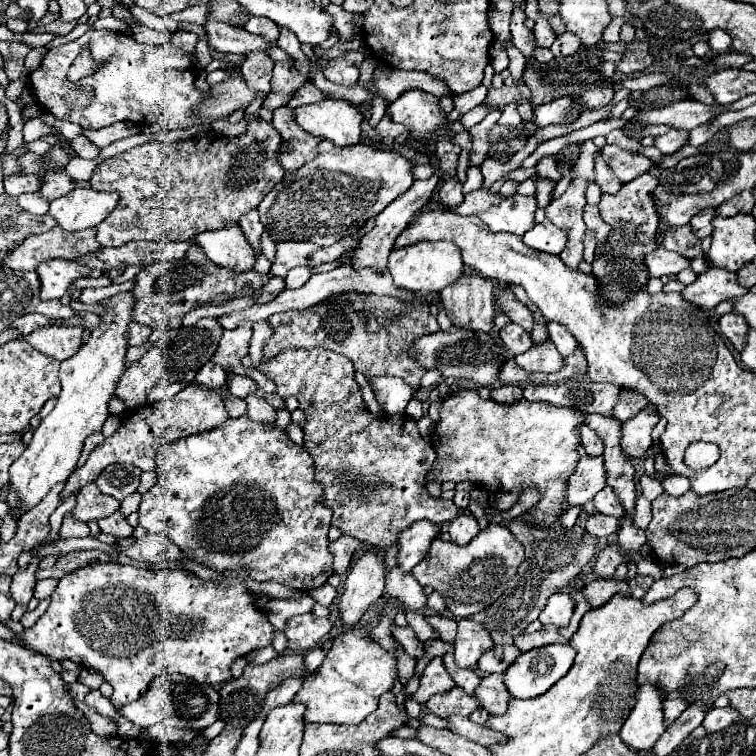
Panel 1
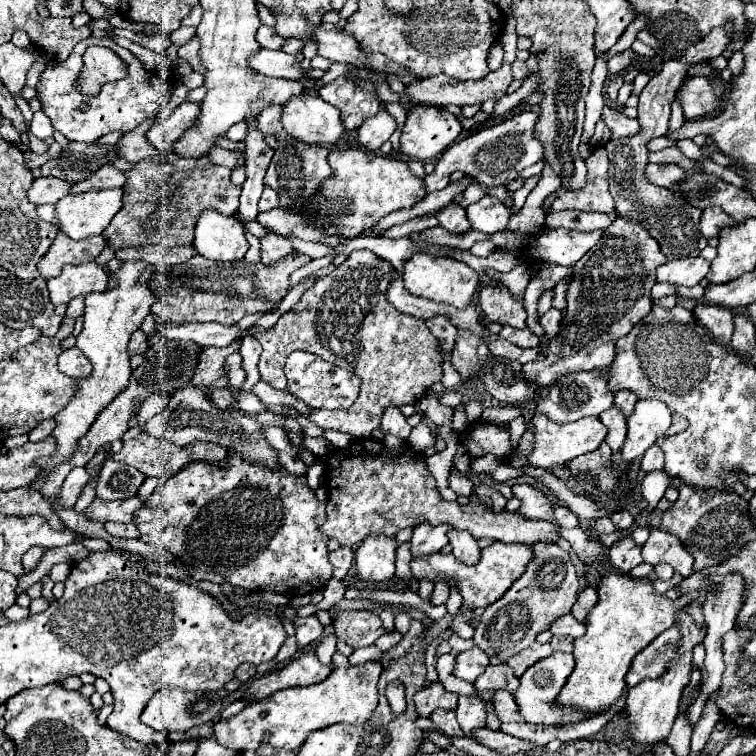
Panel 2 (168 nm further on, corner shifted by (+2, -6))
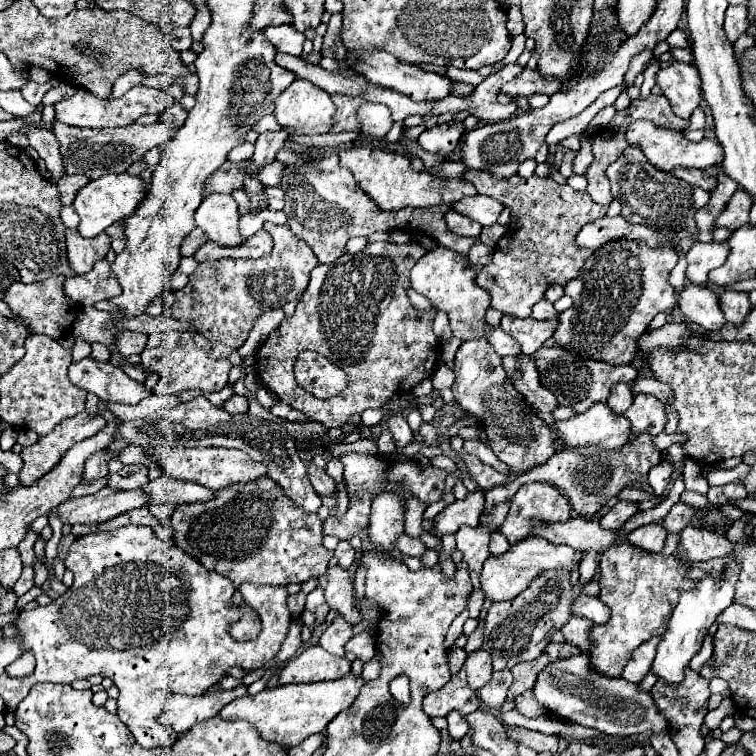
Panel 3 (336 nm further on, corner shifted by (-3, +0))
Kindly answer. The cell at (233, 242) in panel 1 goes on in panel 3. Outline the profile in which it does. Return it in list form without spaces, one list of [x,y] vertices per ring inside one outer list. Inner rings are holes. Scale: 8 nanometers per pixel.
[[[207,195],[195,211],[195,221],[207,233],[209,241],[215,241],[225,247],[235,247],[243,241],[239,235],[237,203],[231,195]]]

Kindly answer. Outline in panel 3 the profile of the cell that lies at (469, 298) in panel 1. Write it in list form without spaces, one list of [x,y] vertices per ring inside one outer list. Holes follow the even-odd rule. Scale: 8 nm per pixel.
[[[487,339],[465,341],[455,355],[453,371],[457,377],[453,385],[453,395],[457,403],[469,415],[481,421],[481,425],[485,427],[485,435],[487,435],[491,451],[497,455],[501,463],[507,465],[511,473],[525,473],[545,463],[557,451],[555,437],[549,425],[537,415],[537,409],[525,403],[523,395],[513,387],[513,383],[507,381],[503,361],[493,351]]]

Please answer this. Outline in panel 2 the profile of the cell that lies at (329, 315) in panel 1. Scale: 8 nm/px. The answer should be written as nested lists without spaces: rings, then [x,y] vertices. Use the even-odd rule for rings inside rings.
[[[354,251],[348,255],[348,259],[338,269],[334,269],[332,273],[322,277],[312,289],[308,289],[304,293],[304,295],[324,295],[324,297],[306,297],[304,307],[300,307],[296,311],[288,311],[286,315],[282,315],[278,319],[278,323],[272,329],[256,333],[256,339],[264,349],[260,355],[260,363],[258,363],[260,377],[266,383],[272,383],[272,387],[276,387],[276,389],[286,387],[286,377],[284,377],[282,369],[284,369],[286,357],[296,349],[320,355],[322,359],[326,359],[334,365],[340,365],[340,367],[356,373],[362,379],[360,395],[349,408],[331,411],[312,409],[310,421],[316,423],[320,429],[334,429],[334,431],[348,433],[352,437],[370,437],[370,433],[376,427],[380,427],[384,407],[416,405],[424,397],[424,393],[432,387],[432,383],[442,379],[440,343],[428,331],[428,327],[424,325],[424,319],[418,319],[418,317],[412,317],[412,315],[406,315],[400,311],[396,317],[390,311],[386,311],[386,309],[394,309],[384,299],[384,291],[388,289],[388,277],[392,277],[392,265],[388,261],[376,257],[372,251]]]

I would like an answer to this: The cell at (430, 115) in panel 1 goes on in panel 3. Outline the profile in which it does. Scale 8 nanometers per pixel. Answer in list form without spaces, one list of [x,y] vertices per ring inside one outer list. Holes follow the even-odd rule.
[[[447,123],[447,125],[437,125],[429,131],[423,131],[419,137],[419,145],[429,151],[437,153],[439,157],[447,157],[457,149],[457,143],[461,141],[465,133],[465,127],[461,129],[461,123]]]

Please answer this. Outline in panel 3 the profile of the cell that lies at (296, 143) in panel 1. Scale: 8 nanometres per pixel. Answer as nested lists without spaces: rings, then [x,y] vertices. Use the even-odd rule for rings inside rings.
[[[331,153],[329,157],[309,161],[301,169],[287,167],[283,173],[281,189],[285,191],[285,215],[289,219],[289,229],[303,239],[313,253],[317,255],[319,263],[331,263],[339,259],[347,249],[347,241],[357,235],[369,237],[375,231],[407,231],[407,233],[423,233],[429,235],[437,245],[447,247],[457,253],[467,253],[473,243],[479,239],[461,239],[447,229],[445,213],[451,205],[435,205],[429,209],[413,209],[403,207],[399,211],[381,211],[373,199],[357,185],[351,171],[339,167],[339,155]]]

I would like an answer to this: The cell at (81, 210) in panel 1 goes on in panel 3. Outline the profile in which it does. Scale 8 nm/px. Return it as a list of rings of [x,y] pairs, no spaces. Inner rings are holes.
[[[119,173],[119,175],[103,175],[95,181],[89,181],[87,187],[83,187],[77,193],[77,199],[73,203],[73,209],[81,217],[81,223],[77,229],[83,237],[95,237],[95,235],[103,233],[115,221],[129,217],[143,199],[145,199],[145,183],[141,177],[129,175],[129,173]]]

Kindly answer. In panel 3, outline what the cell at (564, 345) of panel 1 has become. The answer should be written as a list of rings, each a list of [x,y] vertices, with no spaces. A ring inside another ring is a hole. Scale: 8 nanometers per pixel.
[[[543,299],[543,301],[539,301],[539,303],[533,305],[533,313],[531,313],[533,319],[551,319],[553,315],[557,315],[557,311],[555,311],[555,307],[553,307],[551,301]]]

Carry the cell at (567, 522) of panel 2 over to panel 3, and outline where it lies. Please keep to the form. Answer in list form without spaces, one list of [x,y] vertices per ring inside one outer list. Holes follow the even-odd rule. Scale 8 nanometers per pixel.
[[[531,483],[531,485],[523,485],[511,499],[511,509],[507,513],[505,523],[497,529],[499,533],[503,533],[509,541],[509,545],[515,545],[527,537],[533,535],[533,527],[535,527],[535,519],[543,521],[543,523],[565,523],[571,519],[571,508],[568,499],[557,491],[557,487],[549,485],[549,483]]]

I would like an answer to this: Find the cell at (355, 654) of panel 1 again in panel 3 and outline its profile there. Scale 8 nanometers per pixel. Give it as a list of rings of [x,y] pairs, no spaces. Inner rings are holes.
[[[351,673],[337,681],[321,681],[311,685],[279,685],[275,689],[263,689],[257,695],[235,699],[225,705],[219,715],[225,721],[249,721],[259,731],[261,739],[281,743],[283,747],[295,747],[309,735],[321,733],[335,715],[339,715],[353,703],[363,685],[365,681],[361,677],[353,677]]]

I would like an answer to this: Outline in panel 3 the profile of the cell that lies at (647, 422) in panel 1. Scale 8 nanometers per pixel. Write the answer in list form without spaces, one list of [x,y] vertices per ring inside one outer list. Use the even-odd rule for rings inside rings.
[[[643,393],[635,395],[635,401],[625,411],[625,417],[631,421],[633,435],[639,435],[639,433],[659,435],[663,433],[665,423],[667,423],[663,403],[657,397],[643,395]]]

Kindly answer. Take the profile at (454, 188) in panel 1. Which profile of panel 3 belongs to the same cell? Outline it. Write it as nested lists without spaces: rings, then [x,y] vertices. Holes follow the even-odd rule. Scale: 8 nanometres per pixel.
[[[449,211],[449,213],[445,215],[445,219],[447,219],[447,227],[449,227],[455,235],[461,235],[461,237],[479,237],[479,233],[481,233],[481,229],[483,229],[477,221],[469,219],[469,217],[465,217],[465,215],[457,213],[457,211]]]

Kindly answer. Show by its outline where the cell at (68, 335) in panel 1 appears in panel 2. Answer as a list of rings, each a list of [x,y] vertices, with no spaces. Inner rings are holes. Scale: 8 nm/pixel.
[[[78,347],[62,349],[62,353],[58,355],[58,369],[68,377],[86,377],[90,373],[88,359],[84,357],[84,353],[80,353]]]

